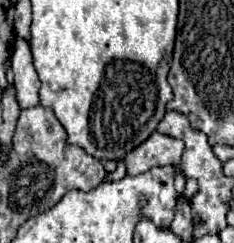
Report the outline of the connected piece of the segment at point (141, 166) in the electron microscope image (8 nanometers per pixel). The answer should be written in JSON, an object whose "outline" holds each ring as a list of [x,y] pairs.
{"outline":[[[152,132],[152,136],[138,148],[134,148],[124,160],[128,166],[128,174],[136,176],[150,170],[152,166],[168,166],[168,164],[178,166],[182,152],[184,152],[184,142],[180,138]]]}

